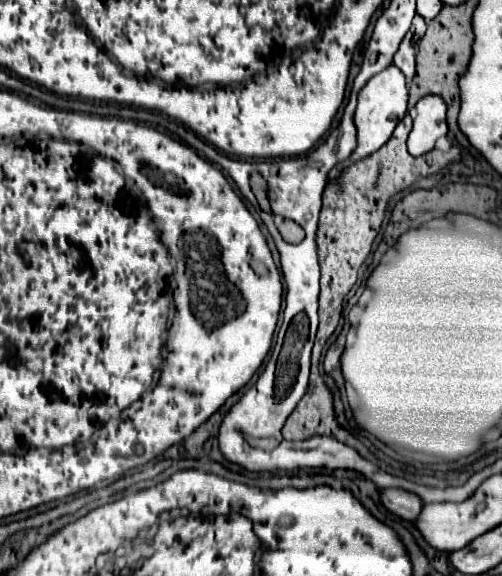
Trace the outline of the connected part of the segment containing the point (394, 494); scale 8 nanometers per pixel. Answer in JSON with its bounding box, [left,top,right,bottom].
[381,489,421,521]

